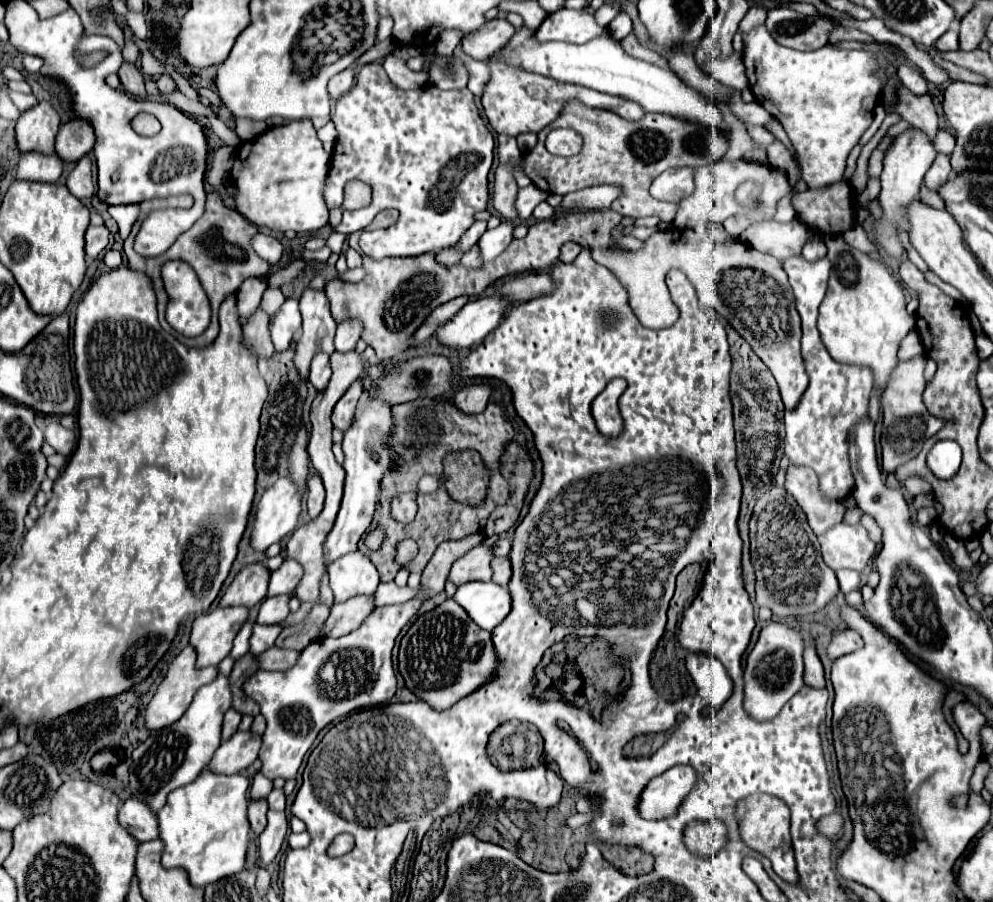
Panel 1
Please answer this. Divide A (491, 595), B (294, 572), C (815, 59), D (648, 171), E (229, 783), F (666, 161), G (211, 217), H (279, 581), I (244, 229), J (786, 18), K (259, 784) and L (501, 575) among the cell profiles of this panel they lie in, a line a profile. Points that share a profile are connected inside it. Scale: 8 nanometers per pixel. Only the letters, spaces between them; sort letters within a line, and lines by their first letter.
A
B H
C
D F
E
G I
J
K
L

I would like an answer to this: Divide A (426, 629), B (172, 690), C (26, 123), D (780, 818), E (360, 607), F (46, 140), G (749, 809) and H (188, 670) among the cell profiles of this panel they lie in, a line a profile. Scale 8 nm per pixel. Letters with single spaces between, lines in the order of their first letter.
A
B H
C F
D G
E

